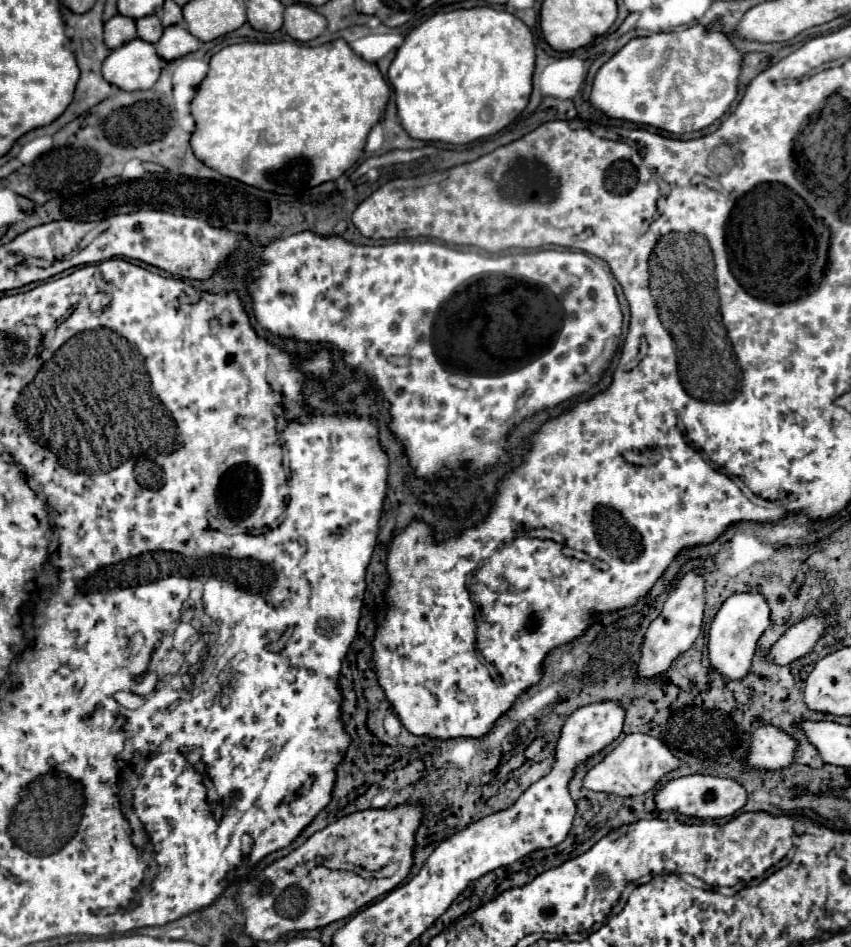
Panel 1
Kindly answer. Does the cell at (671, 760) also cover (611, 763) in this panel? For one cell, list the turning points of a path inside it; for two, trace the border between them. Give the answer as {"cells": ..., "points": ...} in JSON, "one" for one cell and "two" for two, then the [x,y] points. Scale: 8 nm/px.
{"cells":"one","points":[[635,760]]}

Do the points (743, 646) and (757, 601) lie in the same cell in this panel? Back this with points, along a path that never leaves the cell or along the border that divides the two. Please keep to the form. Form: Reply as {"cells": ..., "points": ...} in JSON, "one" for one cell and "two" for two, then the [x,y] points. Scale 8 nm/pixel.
{"cells":"one","points":[[747,613]]}

